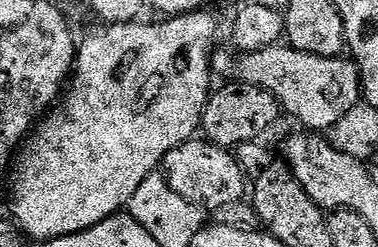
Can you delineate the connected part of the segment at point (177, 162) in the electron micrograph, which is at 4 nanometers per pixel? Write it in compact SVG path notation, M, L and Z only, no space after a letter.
M194 138L166 154L163 174L177 194L209 212L237 203L246 195L246 175L234 153L203 138Z

